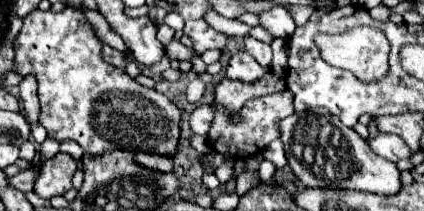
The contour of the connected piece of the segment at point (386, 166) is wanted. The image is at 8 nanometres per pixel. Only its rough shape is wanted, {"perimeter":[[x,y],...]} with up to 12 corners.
{"perimeter":[[328,109],[278,129],[304,187],[394,195],[396,163]]}

